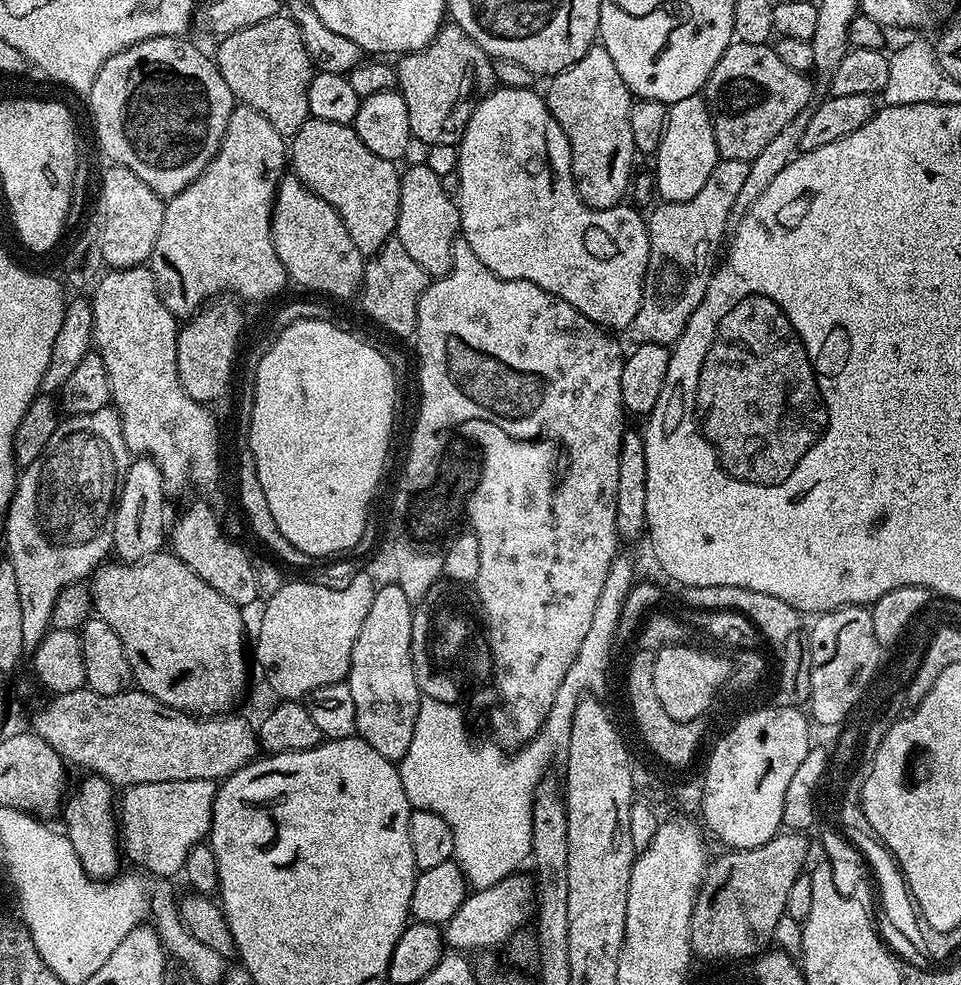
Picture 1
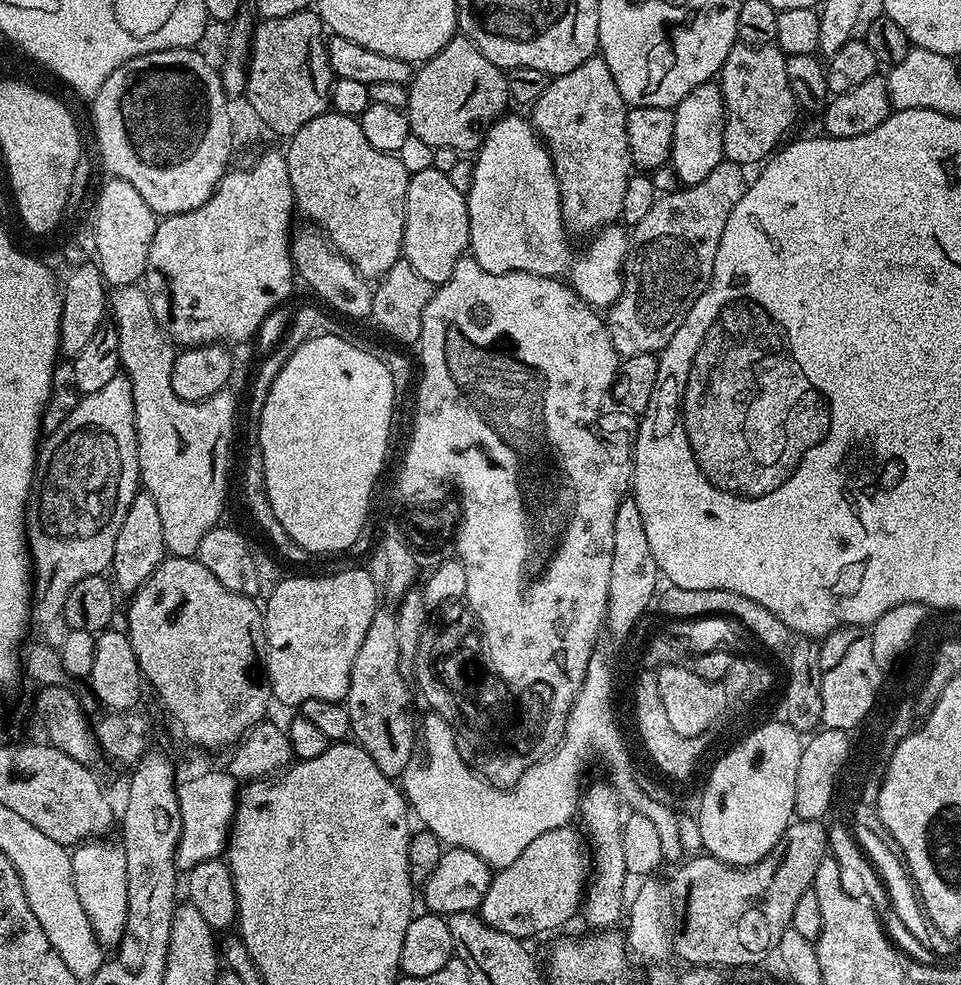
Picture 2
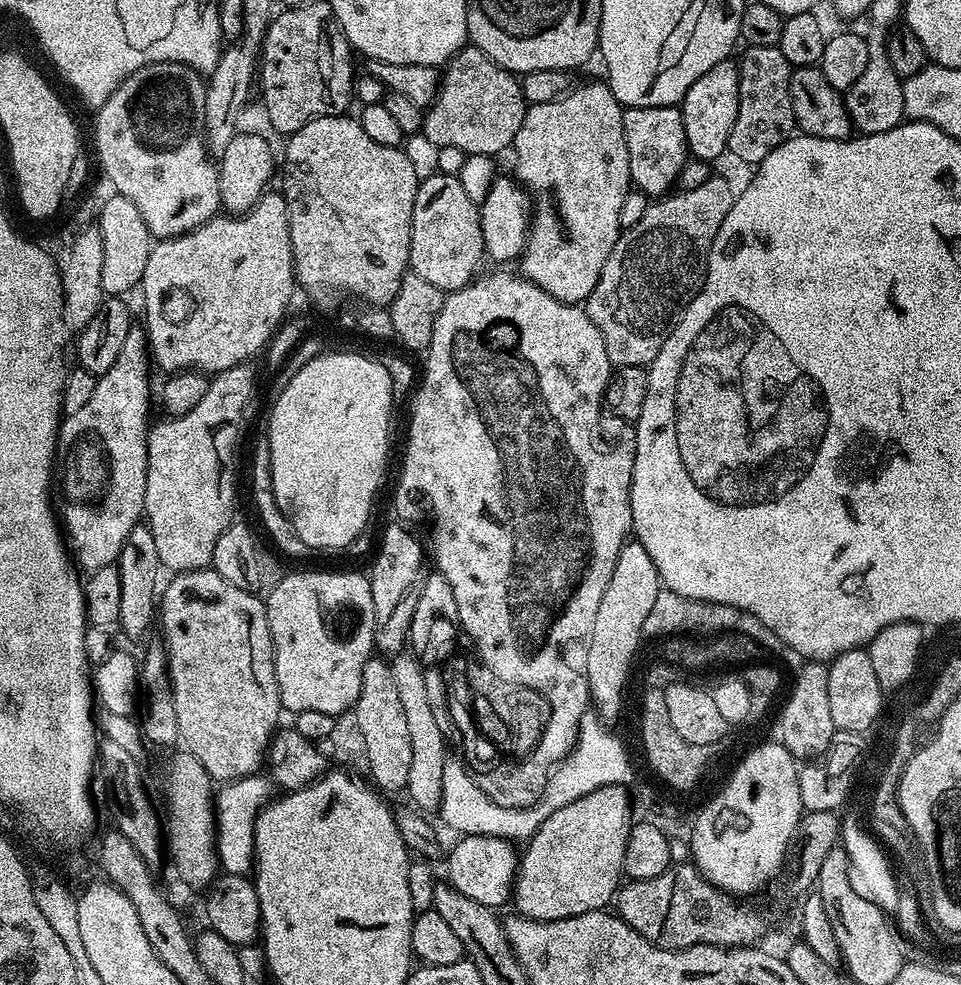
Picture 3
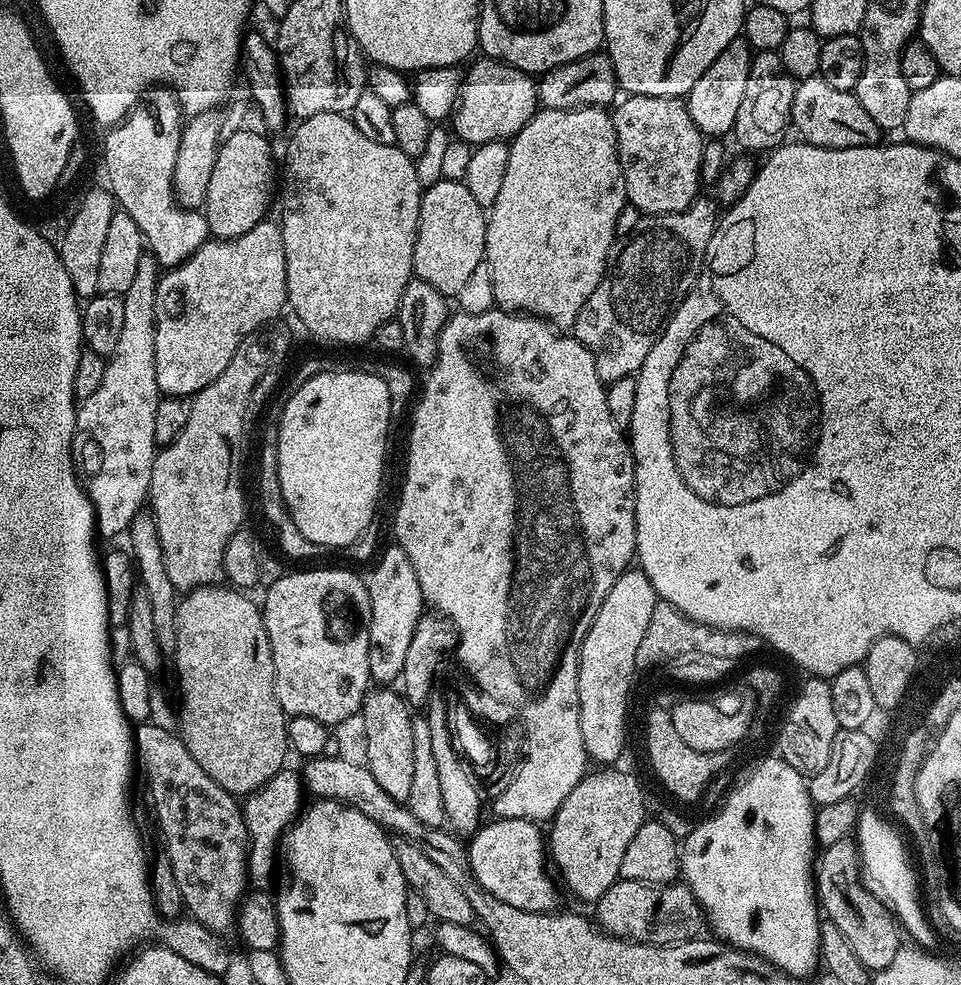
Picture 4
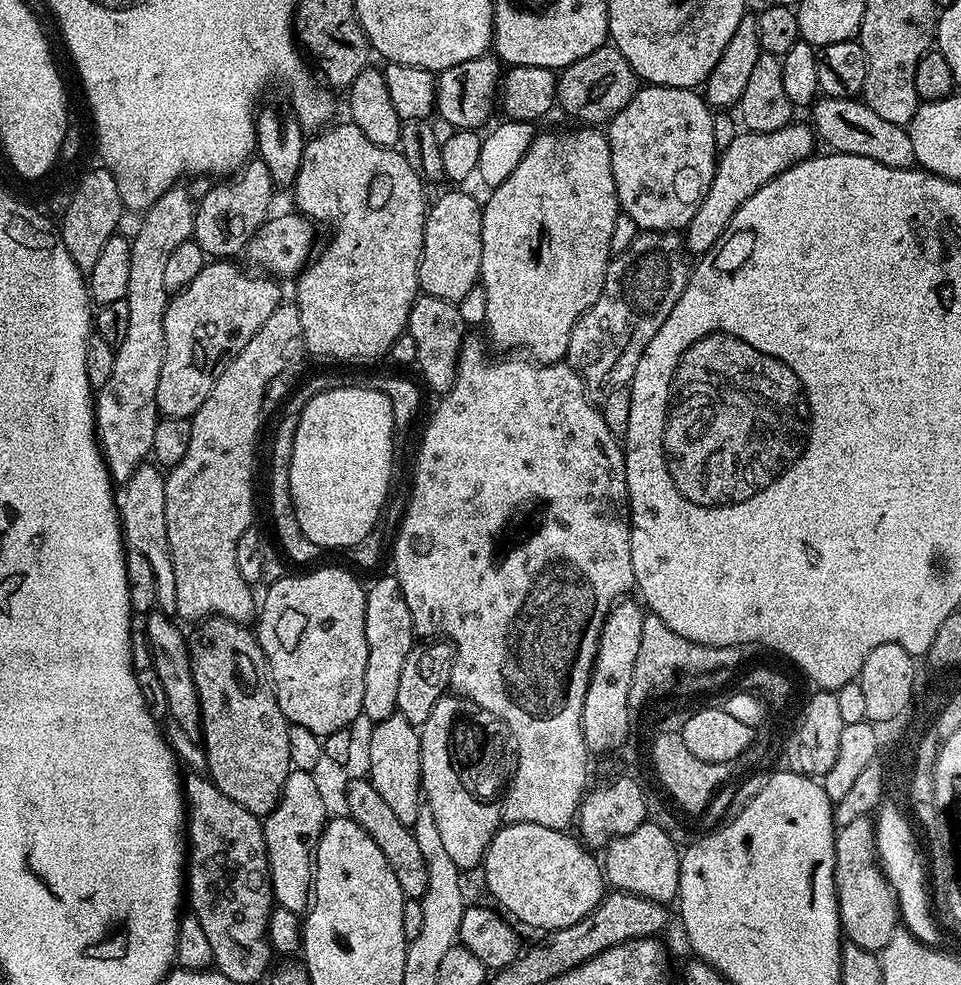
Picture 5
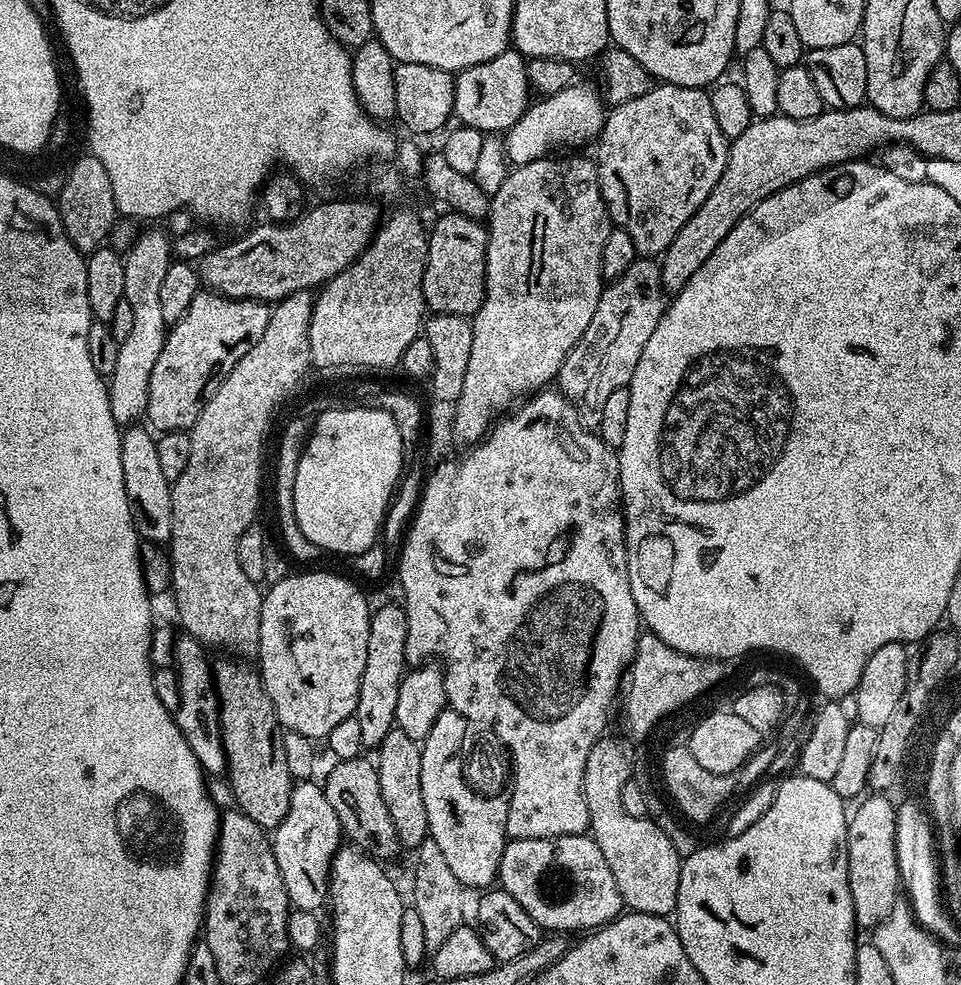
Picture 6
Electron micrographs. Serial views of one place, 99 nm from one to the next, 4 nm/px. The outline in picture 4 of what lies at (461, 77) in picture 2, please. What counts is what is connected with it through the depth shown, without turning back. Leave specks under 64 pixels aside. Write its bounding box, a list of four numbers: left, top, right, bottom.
[450,59,541,146]

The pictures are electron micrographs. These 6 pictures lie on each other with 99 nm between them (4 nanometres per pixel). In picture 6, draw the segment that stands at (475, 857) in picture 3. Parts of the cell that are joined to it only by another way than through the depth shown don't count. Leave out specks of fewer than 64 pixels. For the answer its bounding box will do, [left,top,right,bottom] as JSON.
[498,834,625,934]

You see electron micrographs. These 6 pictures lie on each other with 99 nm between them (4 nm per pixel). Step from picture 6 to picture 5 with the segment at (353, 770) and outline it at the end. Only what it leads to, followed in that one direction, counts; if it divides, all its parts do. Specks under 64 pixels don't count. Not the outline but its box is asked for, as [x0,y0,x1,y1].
[344,778,428,897]

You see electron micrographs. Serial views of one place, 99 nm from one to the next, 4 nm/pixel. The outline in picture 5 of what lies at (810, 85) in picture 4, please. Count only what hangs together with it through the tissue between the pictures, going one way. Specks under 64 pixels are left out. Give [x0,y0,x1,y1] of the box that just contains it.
[810,95,916,168]

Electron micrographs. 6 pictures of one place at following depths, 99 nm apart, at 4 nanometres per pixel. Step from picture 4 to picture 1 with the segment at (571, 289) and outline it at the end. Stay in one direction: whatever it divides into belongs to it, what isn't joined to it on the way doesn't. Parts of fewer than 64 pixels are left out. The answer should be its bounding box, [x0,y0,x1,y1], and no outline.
[547,44,638,208]

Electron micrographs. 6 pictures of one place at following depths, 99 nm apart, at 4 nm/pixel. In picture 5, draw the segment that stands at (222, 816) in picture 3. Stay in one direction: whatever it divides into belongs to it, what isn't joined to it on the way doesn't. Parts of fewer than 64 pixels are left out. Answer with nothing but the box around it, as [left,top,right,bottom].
[262,772,330,913]

